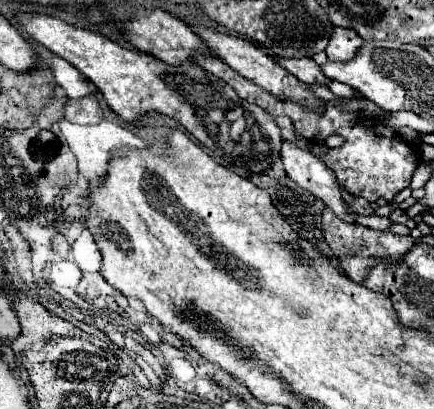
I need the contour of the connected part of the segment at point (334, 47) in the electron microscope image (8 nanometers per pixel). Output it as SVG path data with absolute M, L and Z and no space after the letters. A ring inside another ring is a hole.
M334 28L326 54L328 54L328 60L344 62L344 60L352 60L356 56L356 52L360 50L360 46L362 46L362 40L360 40L360 36L356 36L356 32L346 30L346 28L344 30Z

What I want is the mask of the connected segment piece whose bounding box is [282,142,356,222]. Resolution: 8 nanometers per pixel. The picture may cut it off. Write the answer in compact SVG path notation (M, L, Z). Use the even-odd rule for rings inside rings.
M282 142L282 162L288 178L322 200L336 216L340 216L340 220L356 222L356 218L348 212L346 202L342 200L340 184L334 172L320 158L308 150L300 150L290 142Z

